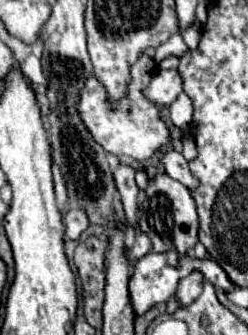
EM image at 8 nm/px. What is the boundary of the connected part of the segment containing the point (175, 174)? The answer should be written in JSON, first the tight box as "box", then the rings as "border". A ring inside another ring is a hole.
{"box":[160,150,200,190],"border":[[[168,150],[168,152],[164,152],[164,154],[160,156],[160,162],[162,162],[166,174],[172,176],[174,180],[178,180],[180,184],[184,184],[188,190],[194,190],[194,188],[200,186],[198,178],[196,178],[196,176],[190,172],[190,168],[188,168],[188,160],[186,160],[180,152]]]}

